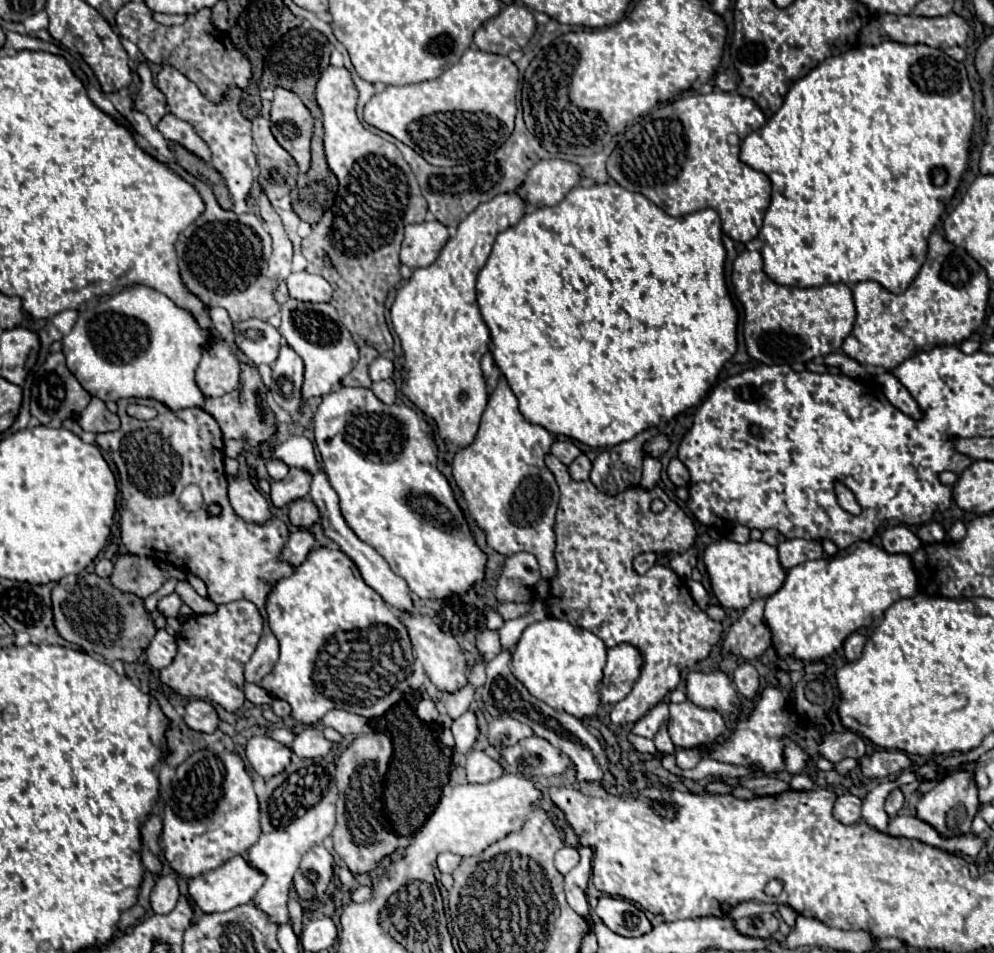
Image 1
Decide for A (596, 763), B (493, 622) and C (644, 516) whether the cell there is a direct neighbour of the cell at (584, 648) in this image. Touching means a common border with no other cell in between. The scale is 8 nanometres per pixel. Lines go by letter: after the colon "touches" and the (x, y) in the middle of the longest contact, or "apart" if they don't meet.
A: touches (526, 686)
B: apart
C: touches (582, 628)

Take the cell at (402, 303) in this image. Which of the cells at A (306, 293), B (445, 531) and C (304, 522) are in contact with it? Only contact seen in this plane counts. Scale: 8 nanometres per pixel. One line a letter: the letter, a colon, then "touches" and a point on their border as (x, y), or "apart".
A: apart
B: touches (417, 409)
C: apart

